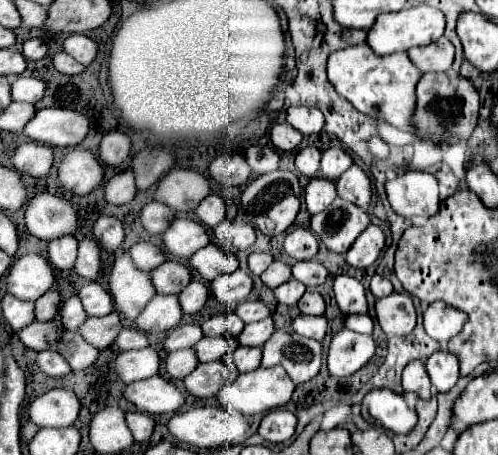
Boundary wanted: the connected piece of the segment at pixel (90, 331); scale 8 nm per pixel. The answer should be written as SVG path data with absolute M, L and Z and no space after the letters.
M112 312L102 318L88 318L82 324L80 332L88 344L96 346L98 350L106 350L116 342L120 330L122 330L122 320L120 320L118 312Z

